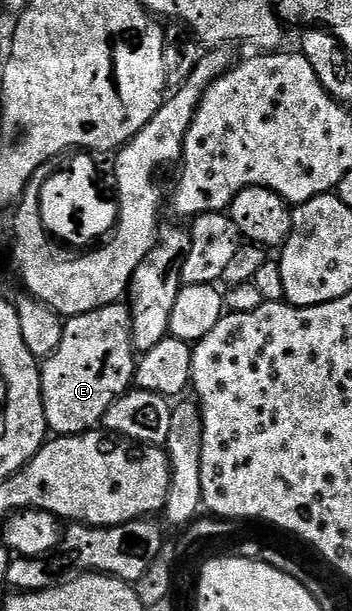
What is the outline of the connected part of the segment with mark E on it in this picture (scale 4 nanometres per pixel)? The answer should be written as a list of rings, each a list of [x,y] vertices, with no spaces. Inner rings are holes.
[[[121,301],[64,322],[60,348],[41,363],[42,399],[47,427],[55,435],[85,434],[101,423],[108,408],[131,389],[136,365],[129,305]]]

